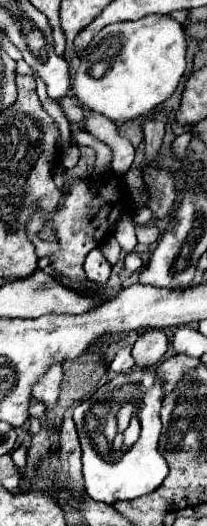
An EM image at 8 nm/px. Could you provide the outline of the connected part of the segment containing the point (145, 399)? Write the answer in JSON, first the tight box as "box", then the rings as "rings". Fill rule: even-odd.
{"box":[73,368,169,504],"rings":[[[143,368],[143,370],[127,372],[127,374],[117,374],[113,380],[103,384],[89,400],[81,402],[73,410],[73,420],[77,424],[77,434],[79,434],[81,452],[83,452],[83,486],[87,496],[91,496],[97,502],[115,504],[119,500],[133,500],[143,494],[149,494],[151,490],[163,484],[163,480],[167,478],[169,466],[159,452],[161,400],[163,400],[163,378],[155,378],[153,368]],[[125,390],[129,390],[131,396],[139,396],[141,436],[133,444],[133,448],[123,452],[121,458],[115,458],[115,452],[109,452],[107,436],[101,432],[101,422],[109,414],[111,398],[123,398]]]}

